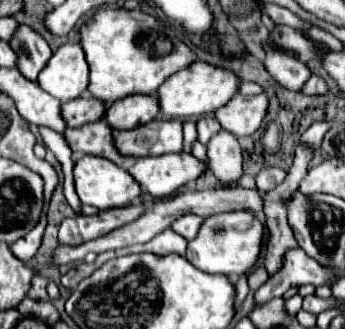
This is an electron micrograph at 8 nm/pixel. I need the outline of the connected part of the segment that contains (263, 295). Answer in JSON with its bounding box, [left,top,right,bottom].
[255,249,329,303]

